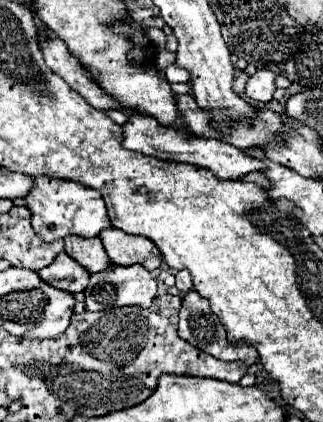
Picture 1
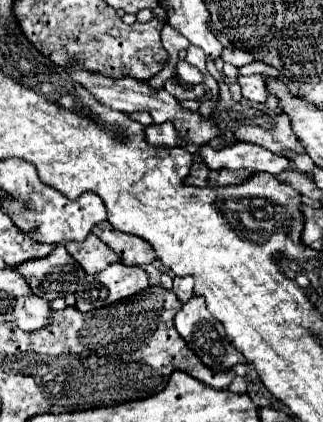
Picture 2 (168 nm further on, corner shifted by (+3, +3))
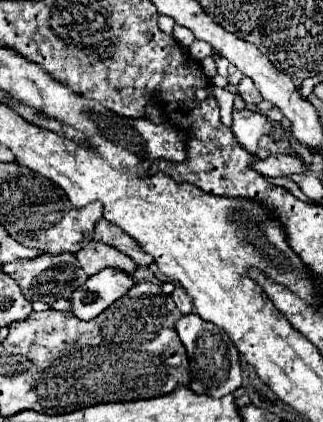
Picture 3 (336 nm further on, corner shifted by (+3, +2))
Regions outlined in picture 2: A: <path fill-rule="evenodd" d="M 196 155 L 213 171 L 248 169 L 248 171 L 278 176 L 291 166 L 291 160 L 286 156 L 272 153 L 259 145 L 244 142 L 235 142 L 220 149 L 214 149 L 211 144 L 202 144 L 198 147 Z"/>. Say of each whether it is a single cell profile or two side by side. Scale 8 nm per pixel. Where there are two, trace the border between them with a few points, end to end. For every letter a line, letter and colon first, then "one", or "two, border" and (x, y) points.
A: one

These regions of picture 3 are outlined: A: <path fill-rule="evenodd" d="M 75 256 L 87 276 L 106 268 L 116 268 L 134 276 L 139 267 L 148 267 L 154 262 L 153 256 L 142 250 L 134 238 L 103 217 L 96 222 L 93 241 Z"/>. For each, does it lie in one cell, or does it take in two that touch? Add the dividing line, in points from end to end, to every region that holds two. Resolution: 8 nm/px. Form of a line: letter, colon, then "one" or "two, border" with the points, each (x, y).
A: two, border (93, 241), (100, 241), (116, 247), (139, 266)

